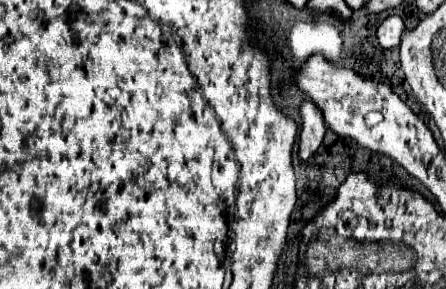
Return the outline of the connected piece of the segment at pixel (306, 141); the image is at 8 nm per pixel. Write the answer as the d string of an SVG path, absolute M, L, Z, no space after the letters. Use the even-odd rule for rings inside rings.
M301 102L299 106L301 116L301 132L299 132L299 160L307 162L309 156L321 146L325 124L319 108L311 106L311 102Z

